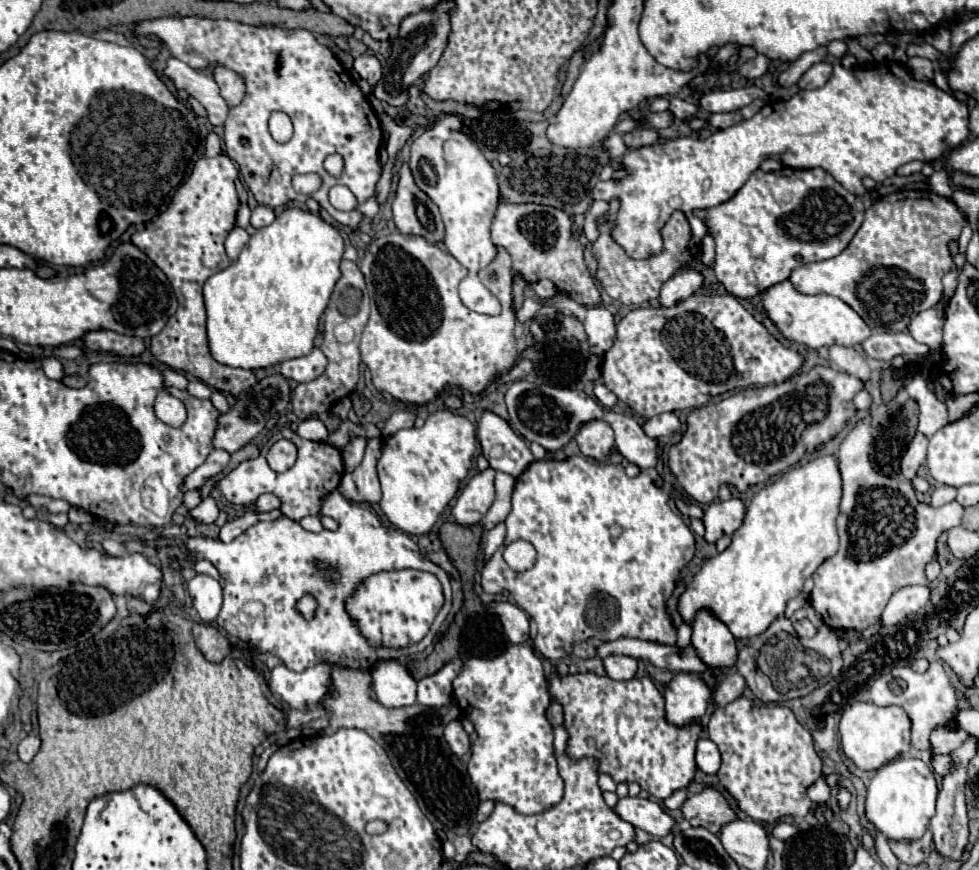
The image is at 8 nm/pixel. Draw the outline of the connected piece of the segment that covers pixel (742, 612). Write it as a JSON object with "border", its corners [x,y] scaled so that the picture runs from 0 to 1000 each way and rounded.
{"border":[[[838,524],[827,533],[819,533],[801,543],[793,554],[782,556],[762,584],[758,605],[748,614],[748,625],[740,634],[719,644],[717,653],[703,669],[693,690],[693,703],[697,713],[705,717],[719,699],[727,703],[735,715],[740,715],[750,733],[768,733],[776,726],[782,726],[784,720],[797,706],[801,706],[803,692],[819,680],[821,667],[829,662],[829,657],[854,634],[854,593],[858,570],[860,552],[852,524]]]}

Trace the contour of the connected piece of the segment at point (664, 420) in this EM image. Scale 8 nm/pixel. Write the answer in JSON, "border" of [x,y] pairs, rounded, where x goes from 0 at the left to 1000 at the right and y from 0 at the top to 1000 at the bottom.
{"border":[[[680,474],[680,476],[674,476],[674,478],[668,478],[668,480],[662,480],[656,492],[658,492],[658,499],[660,501],[666,501],[666,503],[676,503],[676,501],[686,501],[695,490],[695,483],[686,476],[686,474]]]}

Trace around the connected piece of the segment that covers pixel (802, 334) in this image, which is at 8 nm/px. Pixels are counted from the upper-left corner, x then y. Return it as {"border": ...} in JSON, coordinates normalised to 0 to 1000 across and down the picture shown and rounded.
{"border":[[[803,322],[789,331],[784,331],[778,338],[778,349],[782,356],[782,363],[791,370],[791,375],[797,379],[797,384],[811,393],[821,395],[823,400],[836,402],[840,398],[860,395],[860,398],[874,398],[883,393],[891,382],[885,375],[885,370],[858,343],[848,338],[834,338],[834,340],[821,340],[811,333],[811,329]]]}

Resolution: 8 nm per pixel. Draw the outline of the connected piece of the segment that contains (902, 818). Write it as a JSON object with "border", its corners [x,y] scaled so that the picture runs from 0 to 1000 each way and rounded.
{"border":[[[917,871],[901,880],[891,894],[885,913],[885,940],[907,966],[938,966],[954,938],[958,901],[948,878],[936,871]]]}

